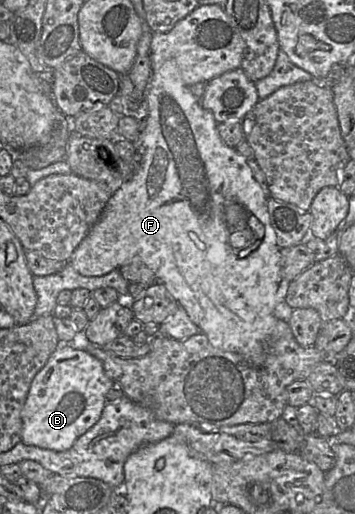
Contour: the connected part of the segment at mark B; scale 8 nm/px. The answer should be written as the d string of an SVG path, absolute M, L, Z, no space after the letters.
M60 341L44 367L34 376L21 411L21 442L54 451L66 451L78 437L89 430L101 417L106 404L105 396L113 381L105 374L102 362L86 350L73 348Z

